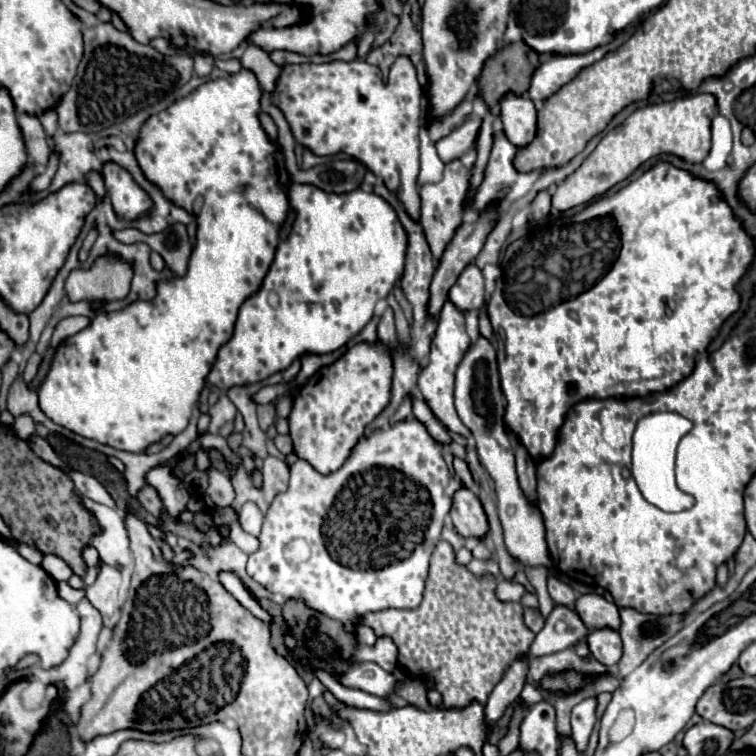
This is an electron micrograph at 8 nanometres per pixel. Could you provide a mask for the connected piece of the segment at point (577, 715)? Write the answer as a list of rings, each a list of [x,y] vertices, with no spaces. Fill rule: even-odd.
[[[586,698],[572,710],[572,740],[580,754],[586,750],[592,726],[596,722],[594,710],[596,710],[596,698]]]

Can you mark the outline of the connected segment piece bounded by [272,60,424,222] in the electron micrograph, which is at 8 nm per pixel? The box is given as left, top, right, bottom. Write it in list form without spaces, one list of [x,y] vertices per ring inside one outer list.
[[[364,60],[352,62],[328,62],[328,64],[290,64],[282,68],[274,90],[274,104],[284,112],[296,142],[308,146],[318,156],[332,156],[344,152],[368,166],[378,178],[384,180],[386,188],[406,208],[408,216],[420,220],[420,196],[418,196],[418,132],[424,116],[424,94],[420,84],[410,82],[410,100],[406,96],[406,108],[386,108],[386,84],[382,82],[380,70]]]

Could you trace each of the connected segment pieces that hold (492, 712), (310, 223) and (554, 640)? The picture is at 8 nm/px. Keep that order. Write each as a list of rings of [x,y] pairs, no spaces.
[[[514,660],[512,666],[506,670],[502,682],[492,690],[492,694],[488,696],[488,702],[484,706],[484,720],[488,726],[496,724],[500,720],[500,716],[504,714],[506,706],[510,706],[518,698],[522,686],[524,686],[526,670],[528,670],[528,662]]]
[[[292,182],[288,198],[296,210],[296,222],[288,240],[278,244],[274,262],[260,286],[238,312],[232,338],[218,350],[218,358],[208,374],[208,384],[218,390],[256,384],[286,370],[296,356],[326,354],[344,346],[358,334],[374,314],[374,304],[386,298],[404,270],[406,234],[396,212],[374,192],[354,190],[348,194],[328,194],[312,184]]]
[[[556,606],[552,614],[546,618],[544,628],[536,634],[534,642],[524,654],[524,660],[572,648],[584,638],[588,638],[588,628],[580,620],[580,616],[574,610]]]

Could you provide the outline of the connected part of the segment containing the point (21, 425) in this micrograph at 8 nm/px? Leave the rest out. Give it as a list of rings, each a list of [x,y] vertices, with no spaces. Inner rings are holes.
[[[24,416],[22,420],[16,420],[16,422],[14,422],[14,430],[16,430],[16,434],[18,434],[20,438],[28,440],[28,438],[32,436],[32,432],[34,432],[34,424],[28,422],[28,418]]]

